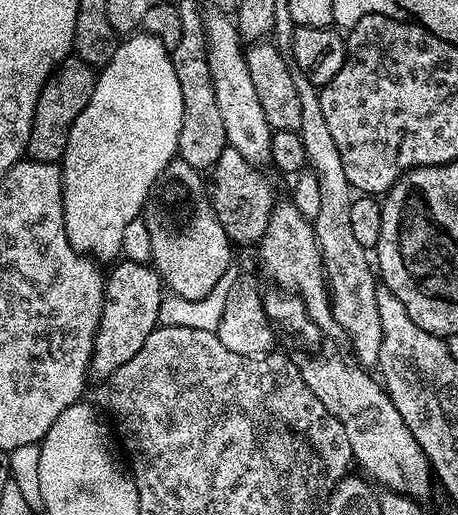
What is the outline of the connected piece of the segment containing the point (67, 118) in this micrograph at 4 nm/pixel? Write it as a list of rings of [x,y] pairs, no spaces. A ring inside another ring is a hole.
[[[75,54],[69,55],[49,74],[47,84],[38,94],[38,106],[34,106],[34,122],[27,150],[31,159],[47,164],[63,161],[66,142],[70,138],[70,126],[74,126],[74,118],[86,110],[86,102],[90,102],[94,94],[97,75],[97,69],[79,60]]]

